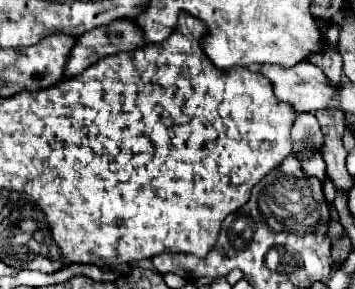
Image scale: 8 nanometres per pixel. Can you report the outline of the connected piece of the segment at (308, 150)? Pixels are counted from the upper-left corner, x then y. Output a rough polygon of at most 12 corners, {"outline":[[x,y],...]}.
{"outline":[[299,112],[291,128],[293,156],[299,162],[323,148],[315,114]]}

